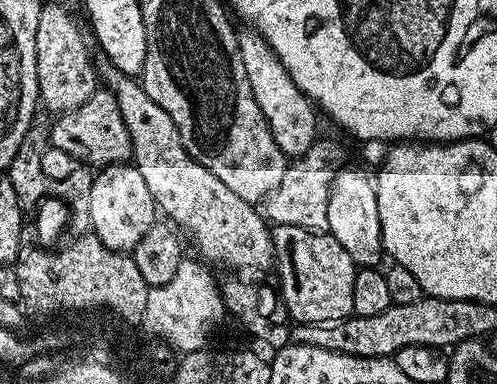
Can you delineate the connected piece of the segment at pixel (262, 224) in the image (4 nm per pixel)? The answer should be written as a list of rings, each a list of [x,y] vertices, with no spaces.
[[[106,58],[98,61],[97,76],[102,83],[103,80],[107,83],[104,85],[117,98],[117,106],[121,106],[121,118],[125,118],[131,138],[134,166],[141,170],[141,178],[145,178],[149,194],[153,194],[156,209],[162,215],[164,212],[168,216],[164,217],[176,229],[191,235],[196,250],[200,252],[198,255],[204,261],[228,264],[235,268],[231,270],[270,269],[275,247],[264,213],[256,205],[245,202],[245,198],[237,198],[237,194],[233,194],[233,190],[229,190],[221,178],[217,178],[217,174],[209,174],[205,166],[188,154],[173,118],[161,110],[161,106],[157,106],[149,94],[145,94],[142,83],[136,77],[122,73]]]

